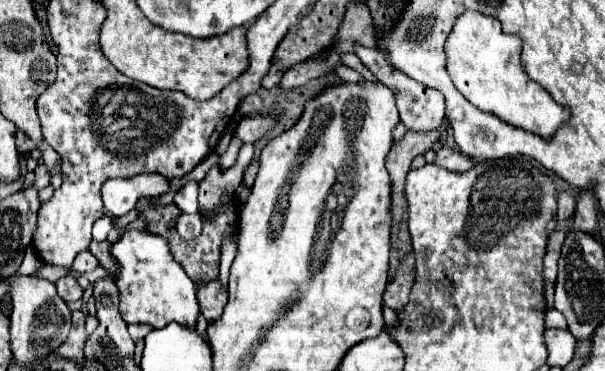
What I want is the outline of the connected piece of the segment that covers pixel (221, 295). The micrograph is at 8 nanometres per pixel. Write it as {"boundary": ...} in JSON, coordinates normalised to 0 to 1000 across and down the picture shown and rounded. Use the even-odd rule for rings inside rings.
{"boundary":[[[350,757],[340,768],[327,774],[327,817],[331,817],[331,838],[334,849],[350,871],[367,849],[367,833],[374,822],[377,790],[374,779],[364,768],[364,757]]]}

